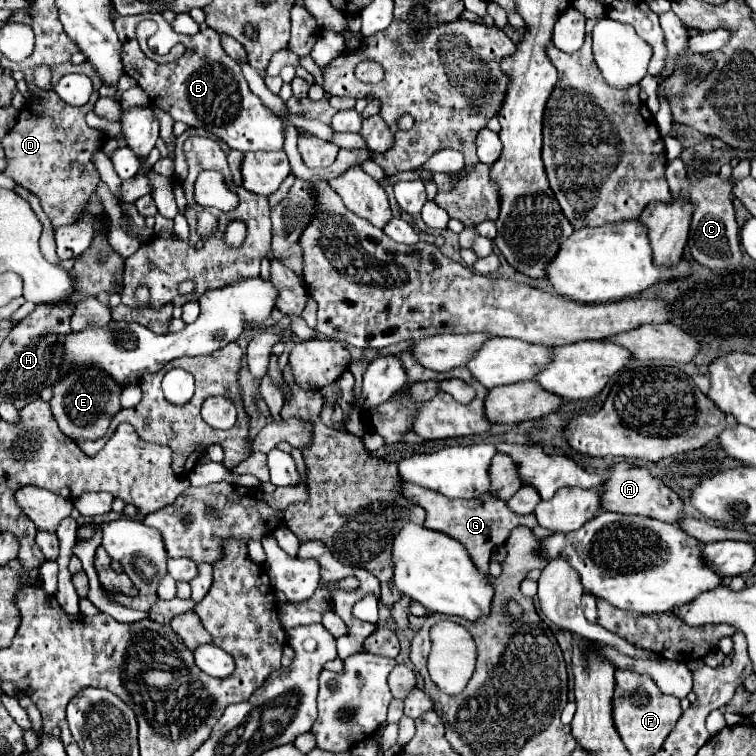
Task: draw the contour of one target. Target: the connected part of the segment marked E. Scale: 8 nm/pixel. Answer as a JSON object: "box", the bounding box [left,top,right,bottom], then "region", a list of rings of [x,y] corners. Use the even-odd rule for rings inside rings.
{"box":[51,369,121,441],"region":[[[85,369],[85,371],[71,373],[63,381],[55,383],[53,397],[51,397],[51,411],[59,423],[59,429],[69,439],[95,441],[107,433],[111,419],[119,413],[121,409],[119,395],[121,395],[121,387],[113,379],[109,379],[105,373],[99,373],[97,369]]]}

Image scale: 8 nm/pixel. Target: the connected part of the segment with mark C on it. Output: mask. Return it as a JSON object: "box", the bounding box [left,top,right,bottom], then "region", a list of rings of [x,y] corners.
{"box":[665,157,749,269],"region":[[[681,157],[673,161],[673,167],[666,167],[665,177],[671,189],[671,195],[675,199],[687,199],[693,205],[693,217],[691,217],[691,229],[689,229],[689,253],[691,257],[709,269],[723,269],[739,265],[743,259],[741,243],[739,243],[739,225],[735,221],[735,209],[733,209],[733,185],[737,179],[743,179],[749,175],[749,159],[739,161],[737,167],[733,167],[727,181],[721,179],[717,171],[697,171],[691,165],[687,165]]]}

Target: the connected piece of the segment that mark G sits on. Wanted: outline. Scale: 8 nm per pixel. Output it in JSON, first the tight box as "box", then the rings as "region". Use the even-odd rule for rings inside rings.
{"box":[399,481,537,575],"region":[[[405,481],[399,485],[399,491],[403,493],[403,497],[407,495],[407,499],[413,505],[419,505],[427,511],[425,525],[429,529],[437,529],[437,531],[443,531],[443,533],[459,539],[465,545],[465,549],[469,551],[475,567],[487,575],[489,575],[491,549],[503,545],[513,527],[517,527],[517,525],[535,527],[537,525],[537,519],[533,515],[517,515],[507,509],[505,501],[495,499],[489,493],[485,493],[483,497],[477,497],[477,499],[449,499],[437,491],[431,491],[431,489],[413,485],[413,483],[405,483]]]}

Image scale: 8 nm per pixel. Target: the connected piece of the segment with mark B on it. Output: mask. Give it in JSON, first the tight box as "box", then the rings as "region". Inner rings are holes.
{"box":[115,13,283,151],"region":[[[143,13],[133,17],[117,17],[115,31],[123,41],[123,65],[127,75],[137,79],[139,87],[147,91],[151,103],[161,111],[169,113],[175,121],[187,123],[189,127],[205,129],[223,139],[231,149],[237,151],[279,151],[283,147],[283,125],[281,121],[263,107],[261,99],[251,93],[241,67],[223,51],[221,37],[213,29],[203,29],[197,35],[179,35],[179,41],[187,47],[185,55],[173,63],[159,65],[149,59],[135,37],[135,29],[143,19],[153,19],[159,29],[171,29],[161,13]]]}

